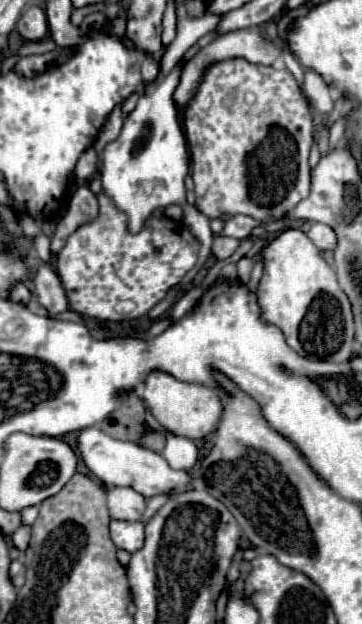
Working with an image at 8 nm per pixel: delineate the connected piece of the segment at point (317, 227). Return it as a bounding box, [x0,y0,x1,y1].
[308,222,336,250]

